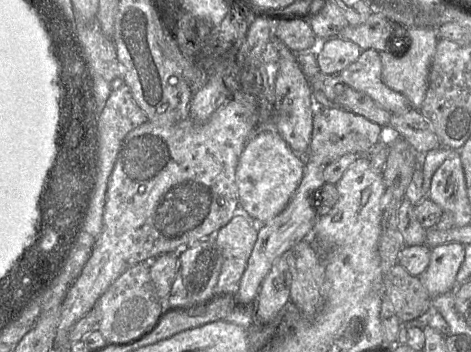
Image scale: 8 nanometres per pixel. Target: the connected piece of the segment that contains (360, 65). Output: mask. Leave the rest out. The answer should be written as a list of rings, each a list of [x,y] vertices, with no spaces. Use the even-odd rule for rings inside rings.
[[[374,49],[363,50],[359,58],[342,70],[339,76],[350,87],[367,94],[392,114],[405,113],[412,108],[403,94],[383,83],[380,53]]]

